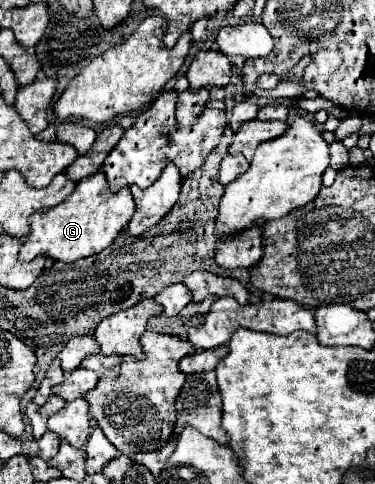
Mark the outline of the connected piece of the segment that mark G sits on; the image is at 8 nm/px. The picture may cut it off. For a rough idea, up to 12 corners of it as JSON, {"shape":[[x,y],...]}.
{"shape":[[99,170],[37,210],[19,260],[99,254],[127,226],[129,188]]}

